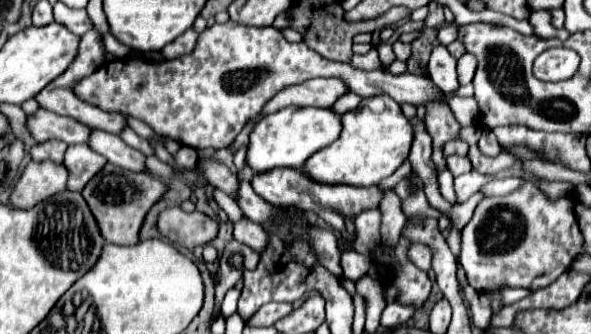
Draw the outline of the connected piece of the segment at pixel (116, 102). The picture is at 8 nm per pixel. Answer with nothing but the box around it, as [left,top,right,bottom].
[75,22,443,148]

